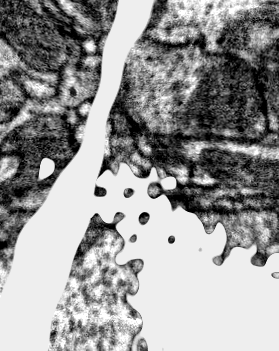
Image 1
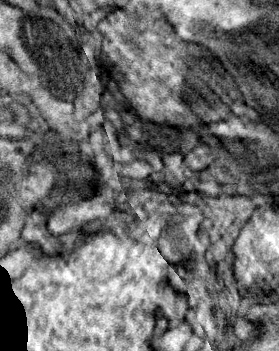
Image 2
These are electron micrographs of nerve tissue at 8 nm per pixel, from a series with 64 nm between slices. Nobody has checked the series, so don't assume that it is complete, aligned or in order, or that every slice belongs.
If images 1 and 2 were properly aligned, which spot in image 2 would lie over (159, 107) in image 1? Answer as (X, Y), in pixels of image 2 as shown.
(151, 96)

